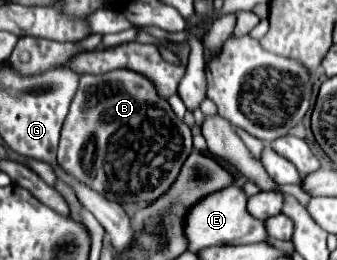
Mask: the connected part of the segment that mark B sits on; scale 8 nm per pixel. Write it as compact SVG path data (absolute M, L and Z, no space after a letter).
M112 70L100 76L80 76L80 86L64 120L58 148L58 164L66 174L72 174L72 178L78 182L84 182L88 188L118 204L124 204L134 196L136 204L148 204L160 198L168 186L172 186L172 180L176 180L176 174L180 174L180 166L190 152L190 128L180 118L176 118L170 104L158 96L154 84L148 82L148 78L132 70Z

